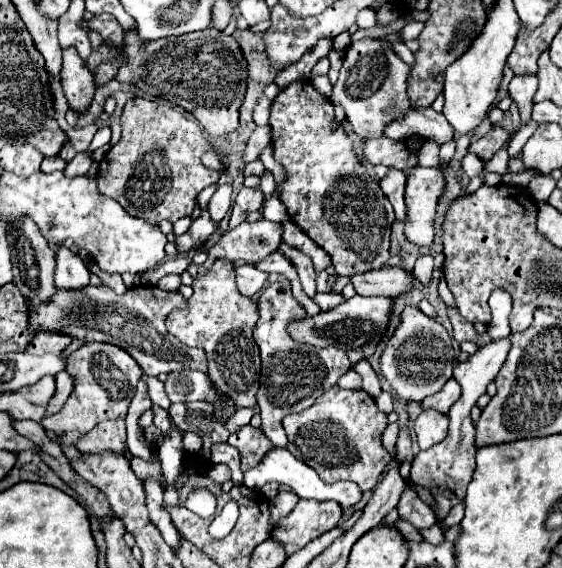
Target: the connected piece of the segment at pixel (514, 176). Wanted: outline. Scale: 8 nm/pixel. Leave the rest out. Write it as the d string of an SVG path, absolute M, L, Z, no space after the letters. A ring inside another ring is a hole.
M527 169L522 173L507 173L503 175L502 182L505 184L512 183L527 186L532 179L539 176L542 176L540 172L537 172L534 169Z

